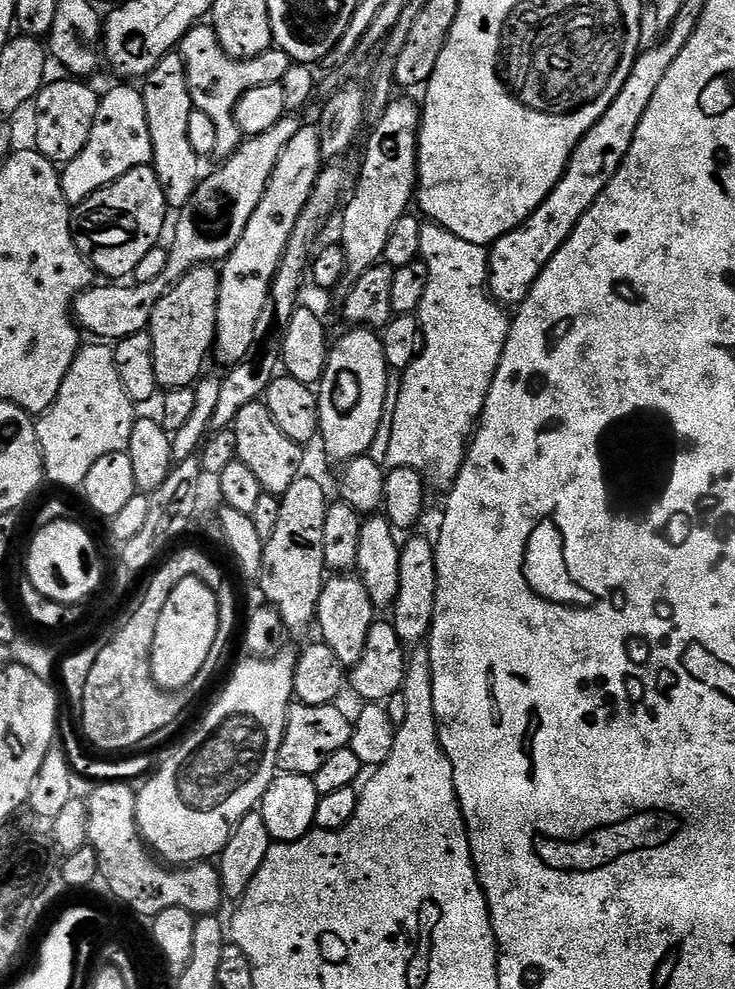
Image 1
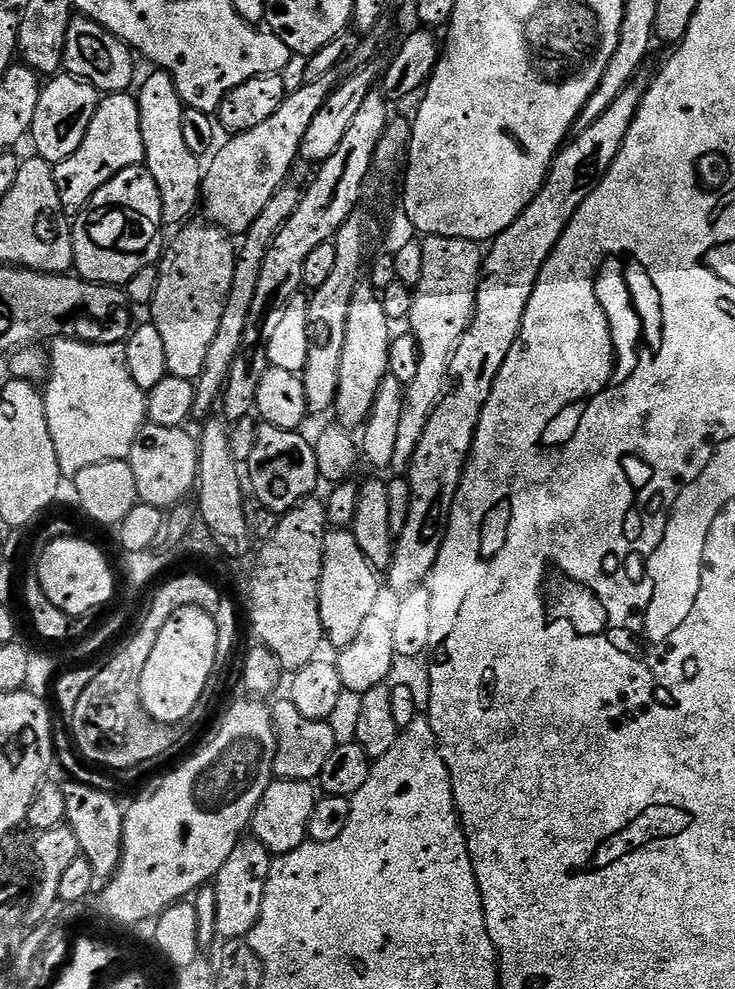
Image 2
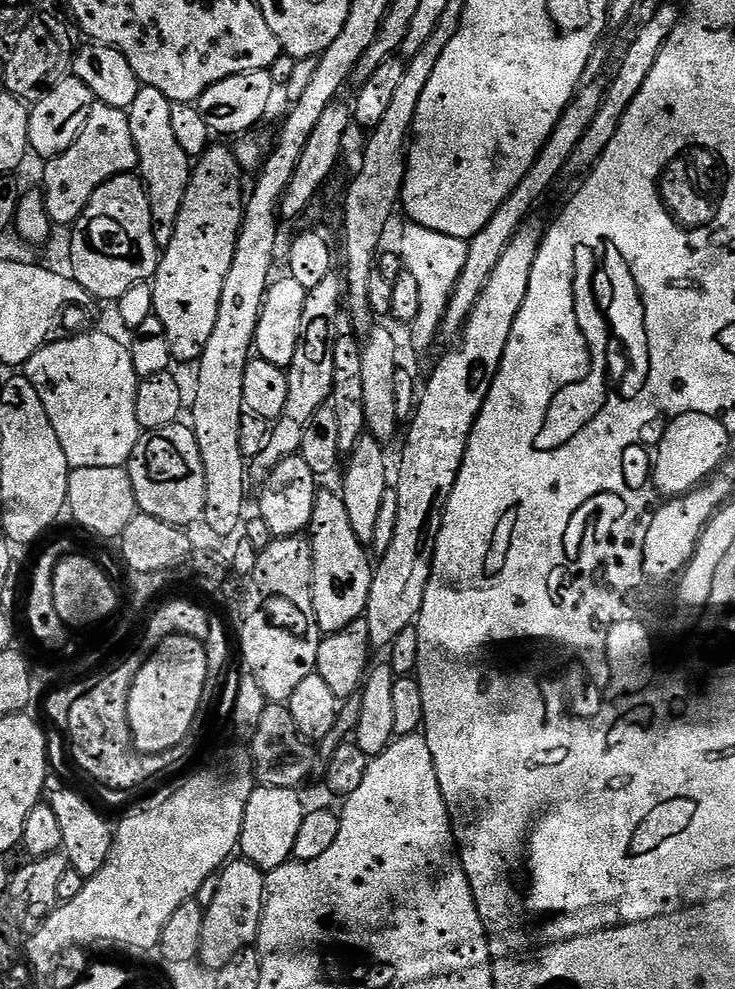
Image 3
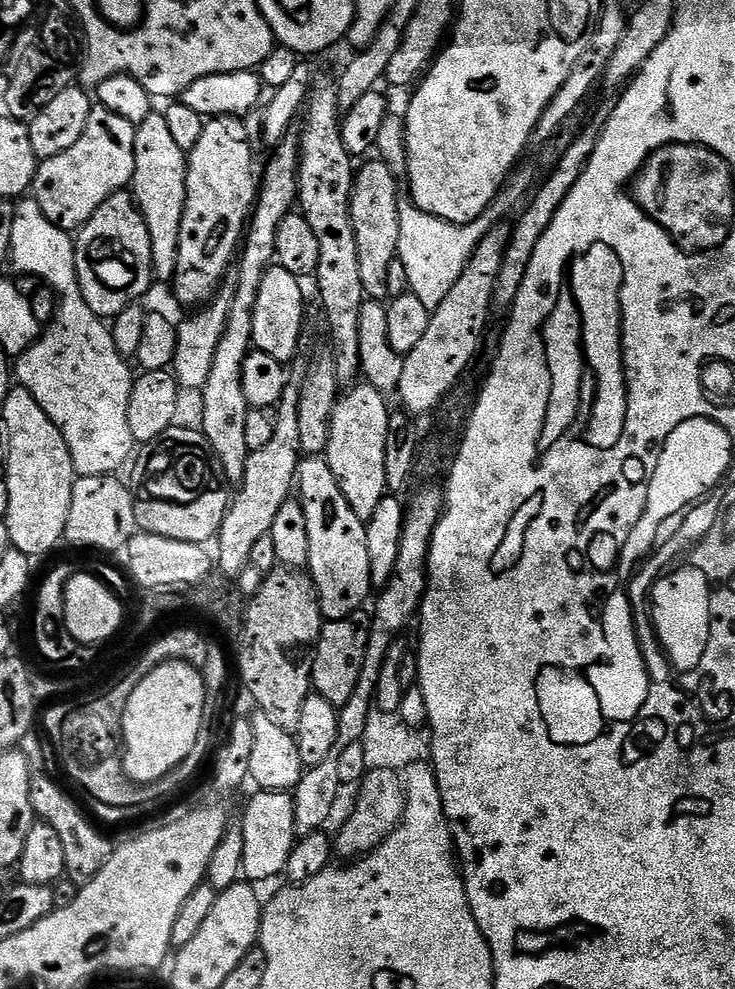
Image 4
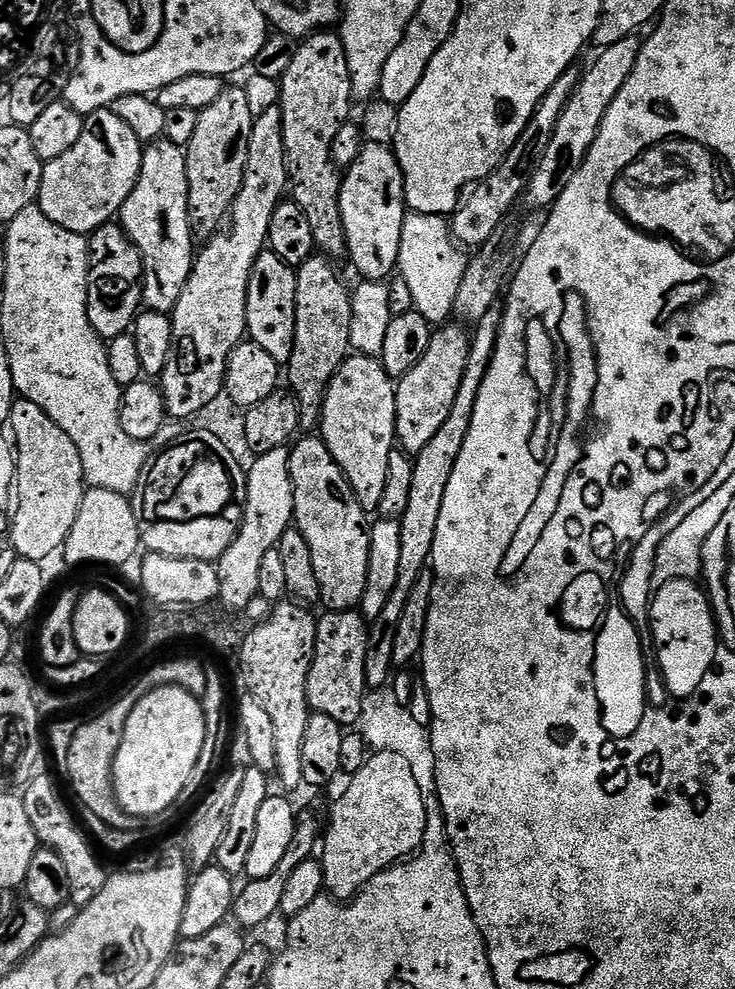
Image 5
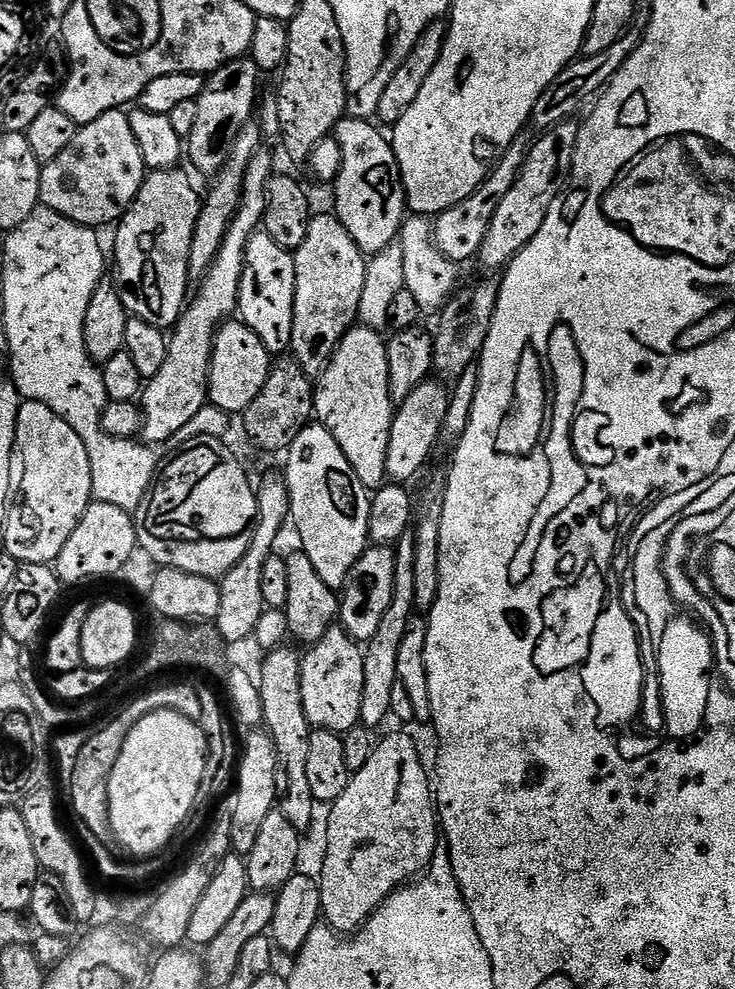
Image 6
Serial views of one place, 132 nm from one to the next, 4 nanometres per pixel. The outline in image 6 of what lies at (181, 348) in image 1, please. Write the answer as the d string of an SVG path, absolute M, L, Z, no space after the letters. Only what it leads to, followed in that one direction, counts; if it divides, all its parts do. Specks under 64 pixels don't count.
M251 58L231 60L205 79L204 89L195 101L200 113L194 122L194 130L186 137L186 156L207 178L215 177L224 169L242 126L253 119L252 107L256 104L256 87L260 79L261 73Z

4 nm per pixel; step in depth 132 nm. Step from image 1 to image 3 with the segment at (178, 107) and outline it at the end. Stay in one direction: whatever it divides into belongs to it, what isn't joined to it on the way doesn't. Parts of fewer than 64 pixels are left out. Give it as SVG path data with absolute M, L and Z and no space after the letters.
M141 86L138 98L127 108L130 134L134 138L136 153L140 159L138 175L148 188L148 197L152 203L152 225L156 243L167 246L170 238L174 238L174 226L178 222L178 210L182 210L182 198L186 198L186 186L192 177L193 161L178 146L178 137L174 134L170 110L173 101L162 94L162 90L154 90Z

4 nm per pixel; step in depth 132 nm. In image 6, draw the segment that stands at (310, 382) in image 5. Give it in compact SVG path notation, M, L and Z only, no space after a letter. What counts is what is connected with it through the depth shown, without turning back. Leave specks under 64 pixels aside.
M332 214L313 215L310 230L306 230L306 242L298 246L294 255L296 289L290 356L308 377L319 378L332 361L342 338L357 323L368 260Z

